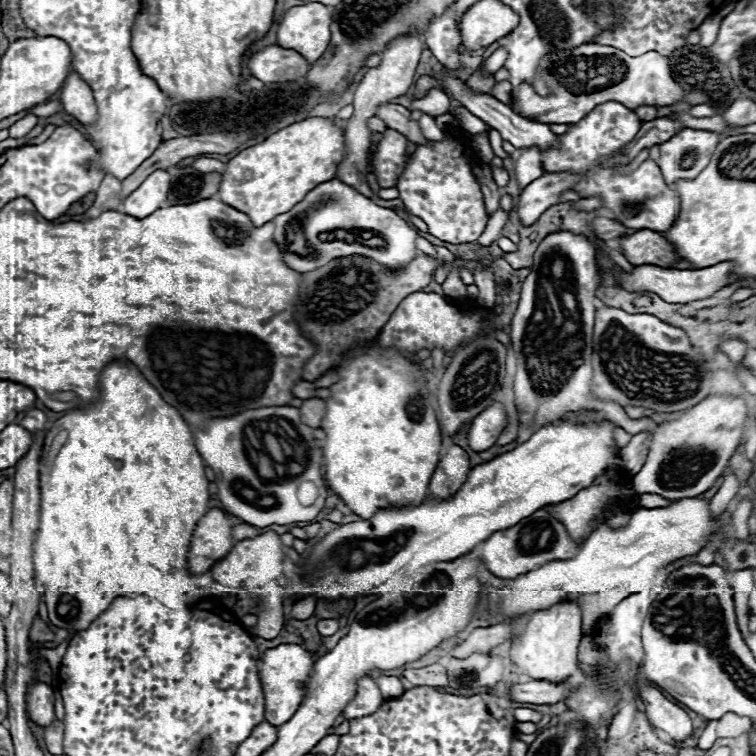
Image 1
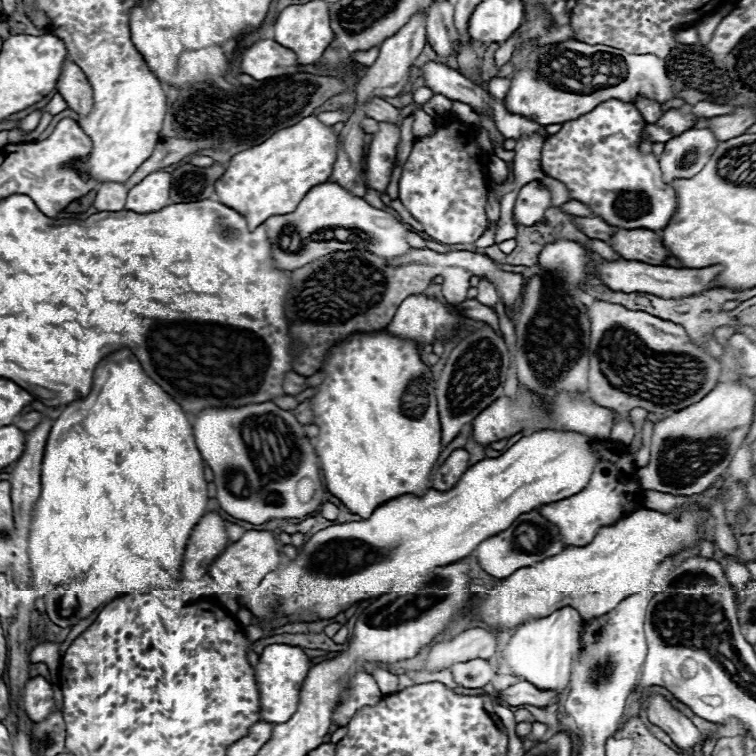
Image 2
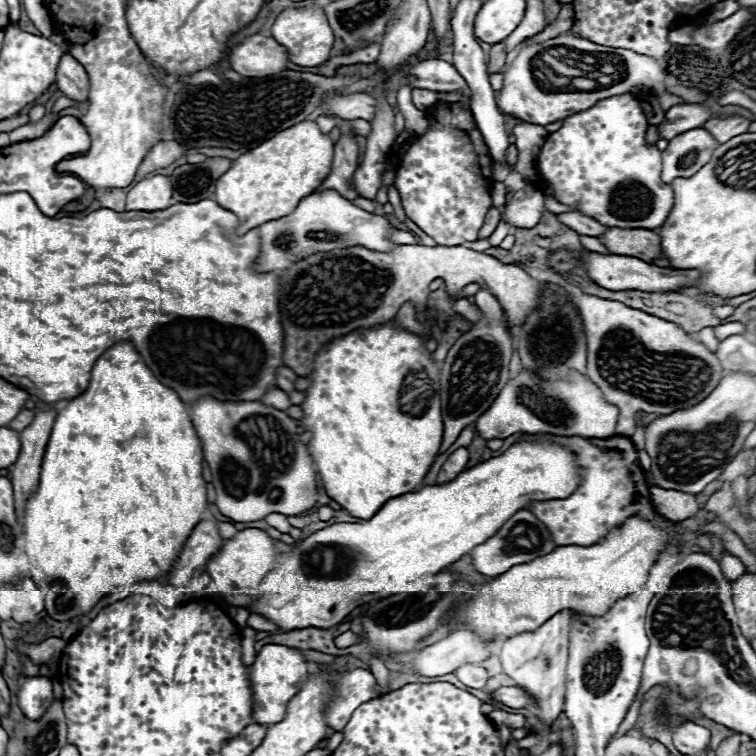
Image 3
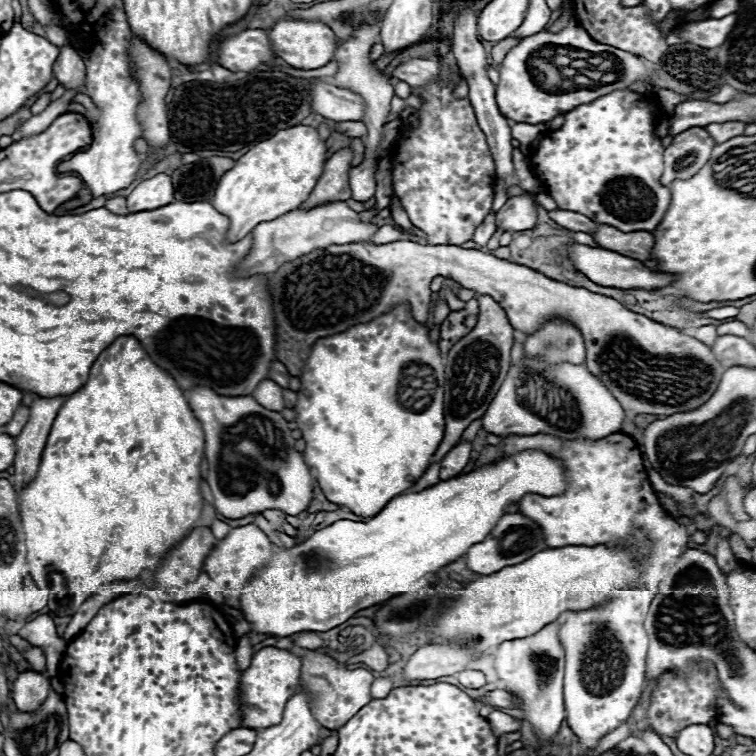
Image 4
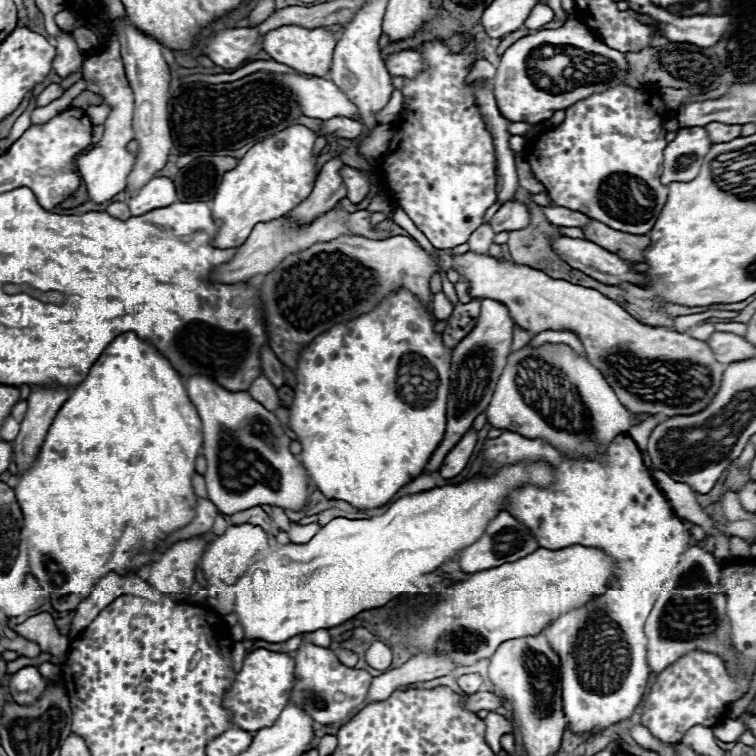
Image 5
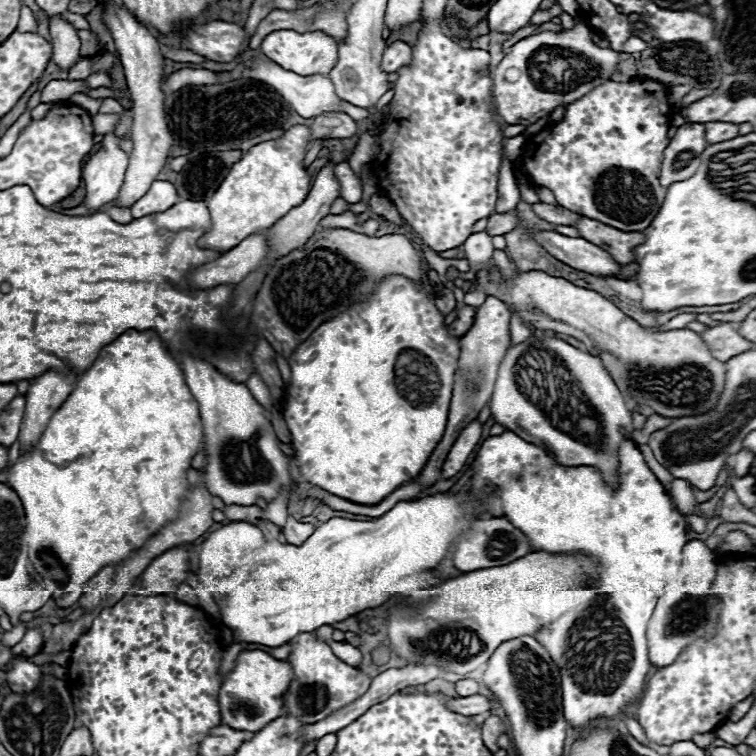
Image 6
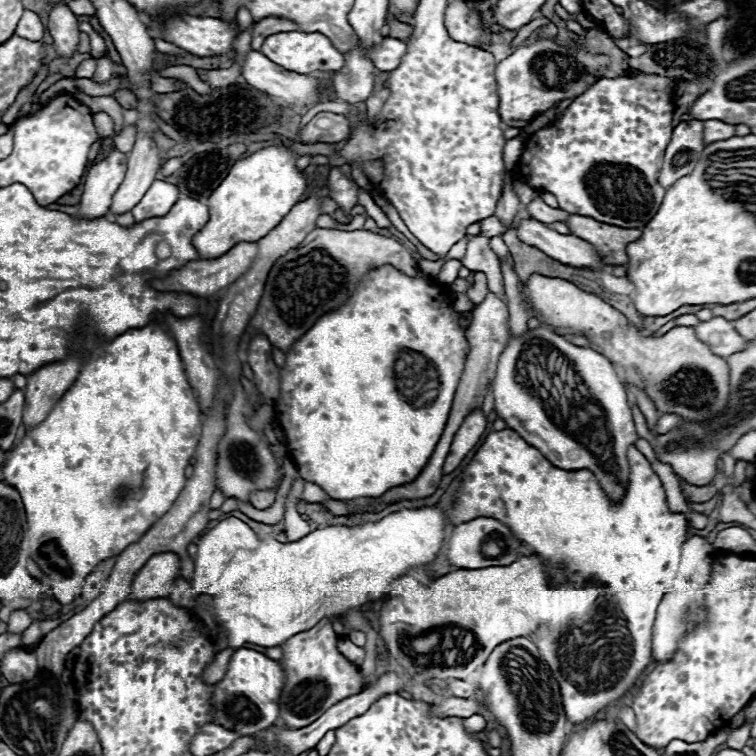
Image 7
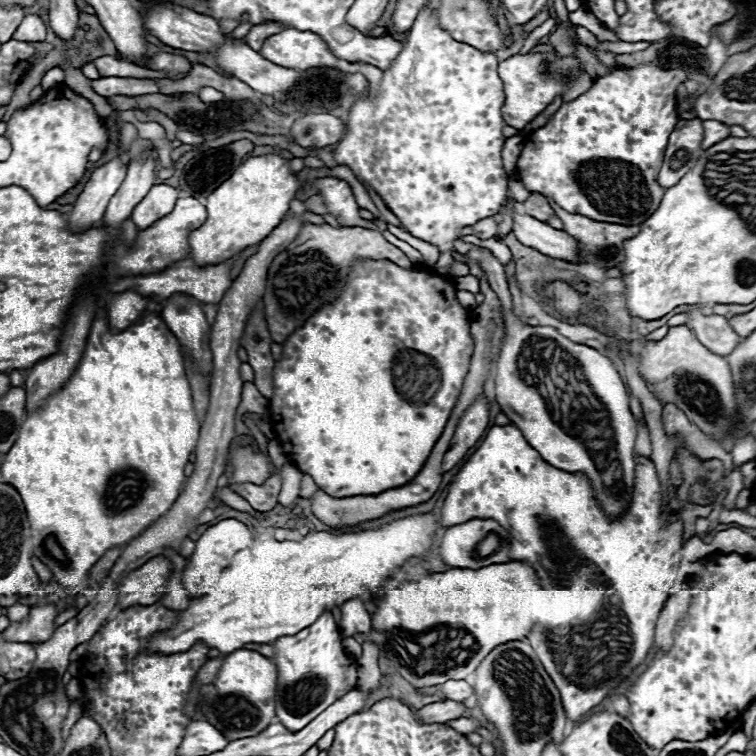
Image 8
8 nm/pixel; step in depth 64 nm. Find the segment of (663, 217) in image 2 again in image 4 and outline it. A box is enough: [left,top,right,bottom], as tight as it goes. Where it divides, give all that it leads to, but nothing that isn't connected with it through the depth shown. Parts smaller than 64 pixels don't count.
[530,88,670,232]

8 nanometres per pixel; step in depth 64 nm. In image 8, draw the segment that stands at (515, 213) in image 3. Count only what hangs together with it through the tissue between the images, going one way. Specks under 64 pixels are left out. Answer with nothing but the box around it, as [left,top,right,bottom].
[472,218,498,240]

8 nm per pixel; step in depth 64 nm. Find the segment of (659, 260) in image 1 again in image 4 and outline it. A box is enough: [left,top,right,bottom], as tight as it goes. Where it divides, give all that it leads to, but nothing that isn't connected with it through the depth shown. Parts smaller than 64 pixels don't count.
[592,224,654,260]

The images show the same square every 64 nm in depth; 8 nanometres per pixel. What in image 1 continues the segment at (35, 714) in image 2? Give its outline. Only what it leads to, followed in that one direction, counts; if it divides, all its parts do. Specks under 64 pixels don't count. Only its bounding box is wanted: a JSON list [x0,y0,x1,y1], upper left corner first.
[26,680,54,726]

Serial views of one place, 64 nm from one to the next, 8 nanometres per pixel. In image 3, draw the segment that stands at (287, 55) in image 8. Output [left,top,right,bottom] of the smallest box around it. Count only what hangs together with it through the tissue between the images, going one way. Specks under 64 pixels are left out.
[272,4,334,68]

